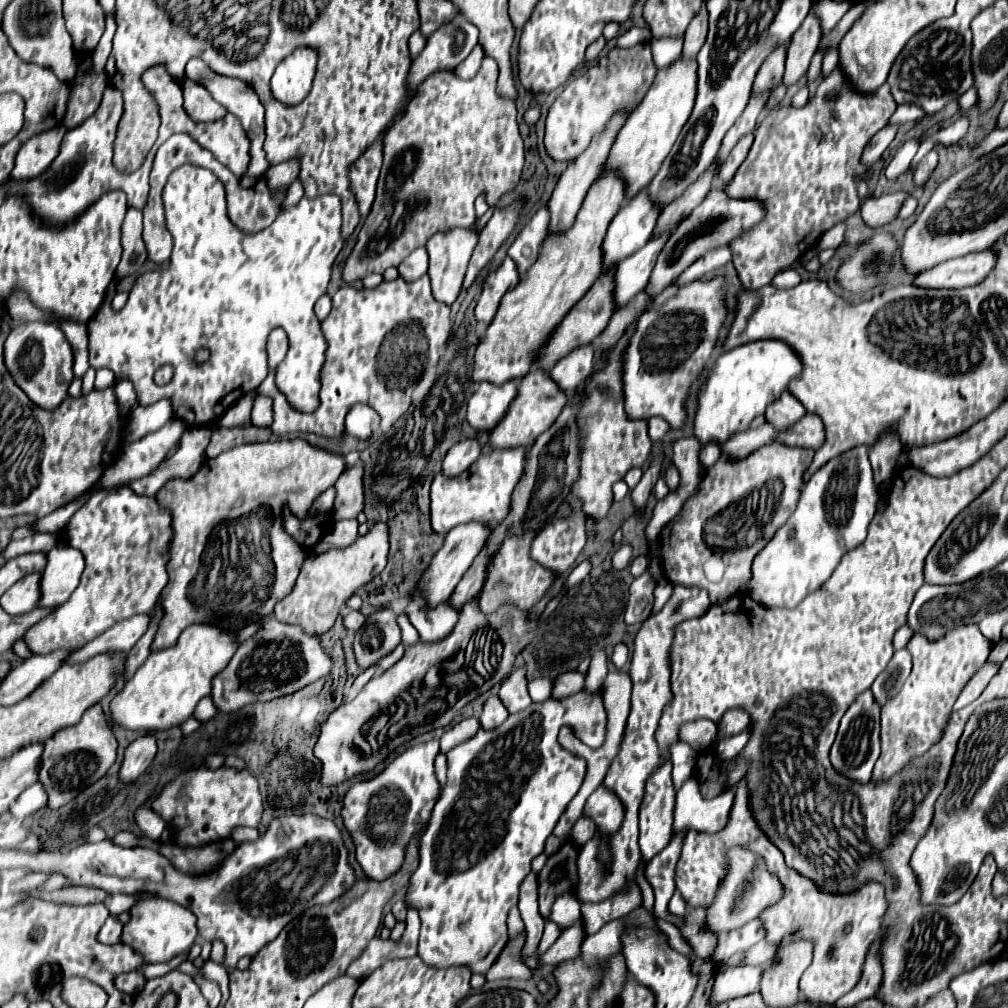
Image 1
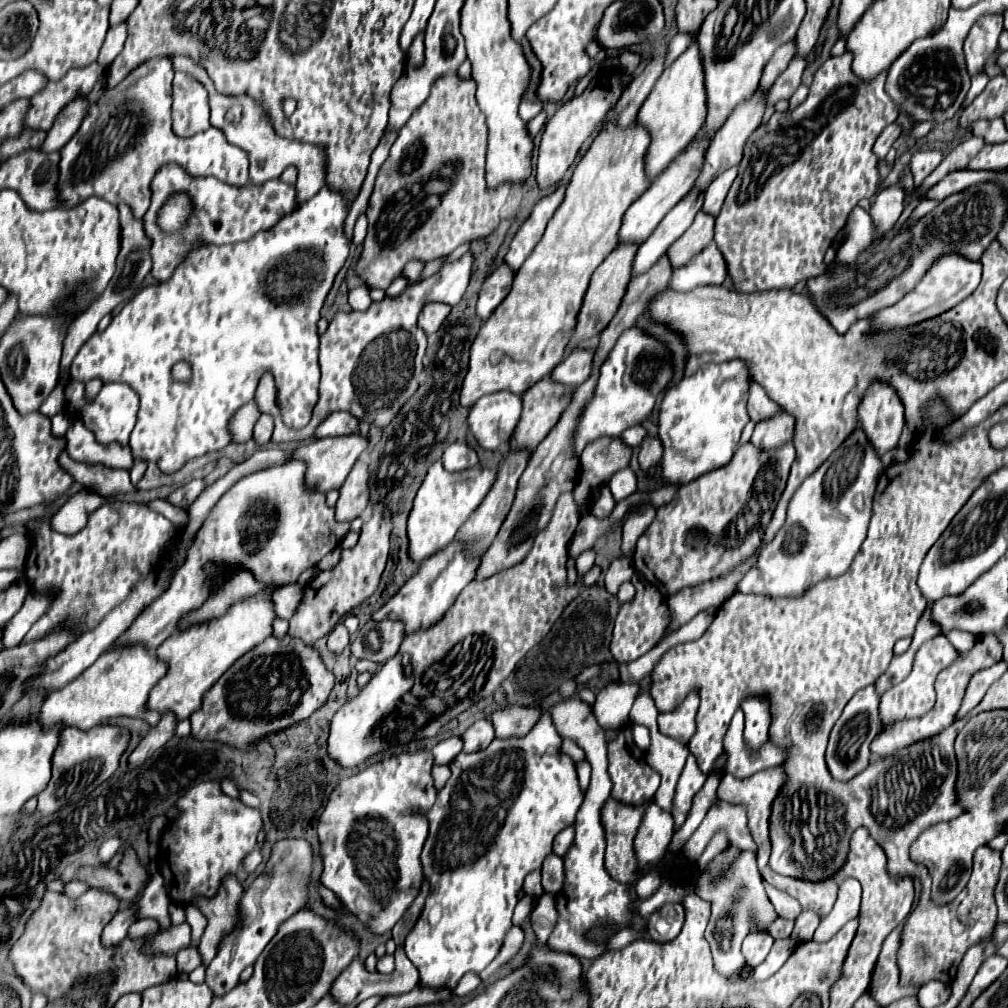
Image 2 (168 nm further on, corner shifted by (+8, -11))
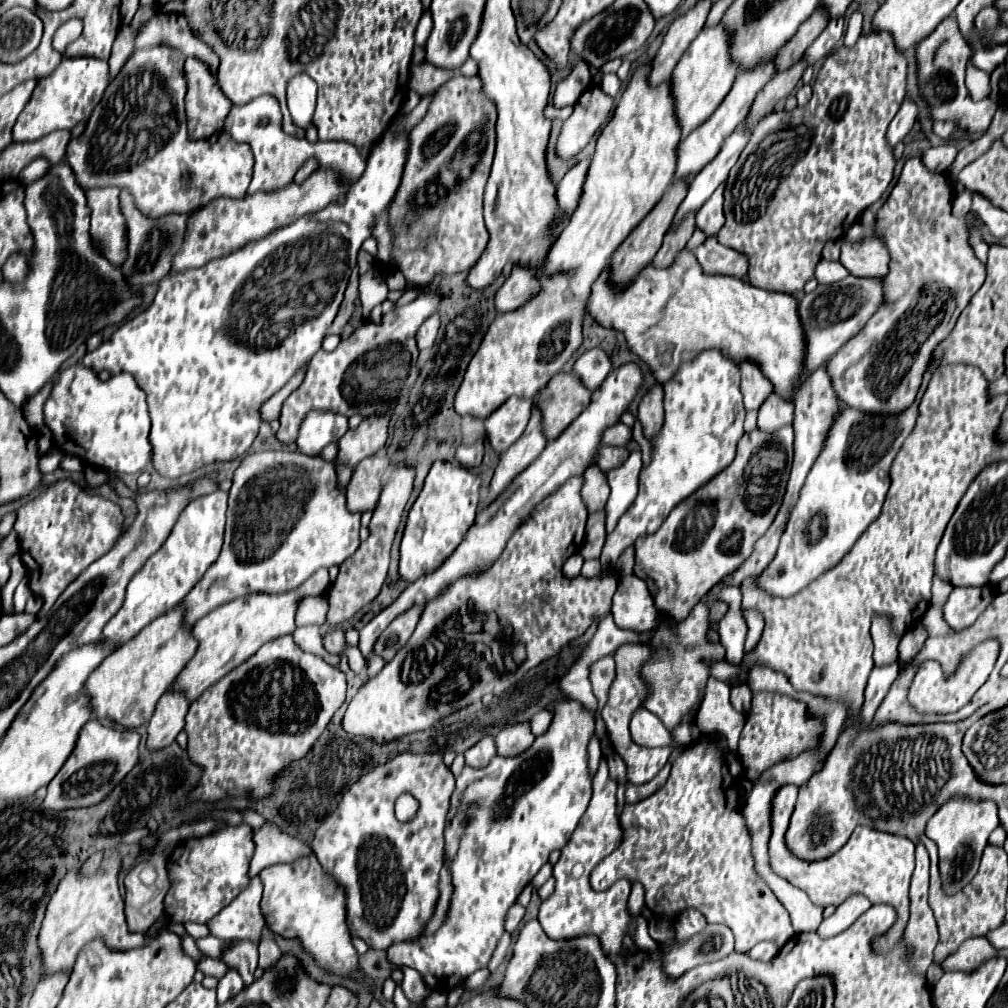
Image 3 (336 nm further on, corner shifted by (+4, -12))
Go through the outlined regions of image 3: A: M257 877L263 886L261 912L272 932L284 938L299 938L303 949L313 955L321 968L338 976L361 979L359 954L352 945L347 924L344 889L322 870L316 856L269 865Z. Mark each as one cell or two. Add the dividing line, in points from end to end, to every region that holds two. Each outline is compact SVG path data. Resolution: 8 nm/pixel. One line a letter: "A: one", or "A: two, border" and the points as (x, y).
A: one

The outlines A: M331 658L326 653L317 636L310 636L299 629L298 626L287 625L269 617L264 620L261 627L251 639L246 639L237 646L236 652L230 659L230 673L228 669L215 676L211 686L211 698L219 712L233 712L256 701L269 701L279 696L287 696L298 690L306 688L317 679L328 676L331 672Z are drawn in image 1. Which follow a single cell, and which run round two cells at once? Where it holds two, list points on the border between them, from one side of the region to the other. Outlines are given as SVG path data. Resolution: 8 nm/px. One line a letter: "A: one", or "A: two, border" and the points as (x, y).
A: one

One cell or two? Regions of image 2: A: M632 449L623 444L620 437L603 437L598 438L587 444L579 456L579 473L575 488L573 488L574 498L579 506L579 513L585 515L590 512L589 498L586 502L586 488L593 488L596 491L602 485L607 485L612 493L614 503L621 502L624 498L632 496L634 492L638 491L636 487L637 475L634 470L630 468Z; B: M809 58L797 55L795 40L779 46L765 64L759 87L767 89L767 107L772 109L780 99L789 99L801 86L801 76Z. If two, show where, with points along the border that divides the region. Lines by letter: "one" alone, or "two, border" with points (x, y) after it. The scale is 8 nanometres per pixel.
A: two, border (628, 466), (616, 471), (607, 480), (607, 484)
B: two, border (796, 55), (781, 72), (767, 89)

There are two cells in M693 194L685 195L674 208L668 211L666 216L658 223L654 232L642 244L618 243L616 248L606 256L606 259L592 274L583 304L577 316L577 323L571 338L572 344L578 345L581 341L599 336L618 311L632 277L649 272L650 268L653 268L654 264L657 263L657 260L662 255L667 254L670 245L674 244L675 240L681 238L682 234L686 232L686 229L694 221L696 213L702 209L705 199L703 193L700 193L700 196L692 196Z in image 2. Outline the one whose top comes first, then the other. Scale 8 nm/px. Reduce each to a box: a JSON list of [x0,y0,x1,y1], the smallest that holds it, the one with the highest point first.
[[631,193,705,276],[571,243,639,345]]

